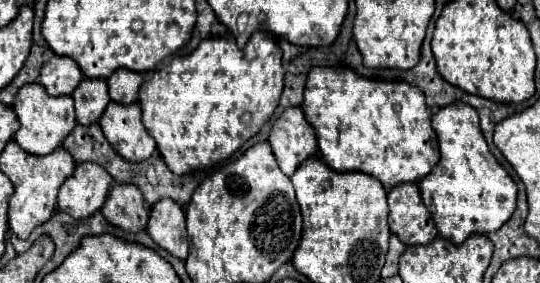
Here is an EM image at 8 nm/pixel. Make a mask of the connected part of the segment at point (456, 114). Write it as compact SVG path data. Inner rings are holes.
M450 104L432 116L440 144L440 162L418 186L438 234L462 244L472 234L488 234L506 224L516 210L516 182L498 164L478 126L478 112L468 104Z

